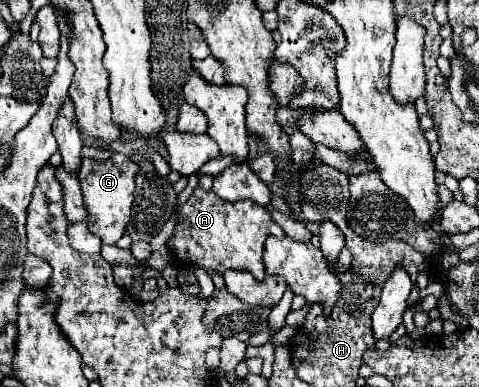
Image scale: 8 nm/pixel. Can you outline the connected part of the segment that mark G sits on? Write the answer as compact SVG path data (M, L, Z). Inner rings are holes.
M115 153L107 161L93 161L93 159L81 161L79 181L85 197L85 207L89 209L89 221L87 221L89 231L101 237L101 241L107 245L115 245L125 233L125 225L129 223L129 217L131 217L137 171L139 171L139 165L123 153Z

